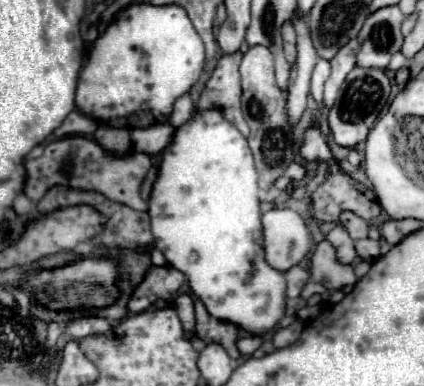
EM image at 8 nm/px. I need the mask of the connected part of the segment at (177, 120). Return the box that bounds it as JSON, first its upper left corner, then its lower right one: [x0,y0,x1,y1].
[170,94,196,128]

